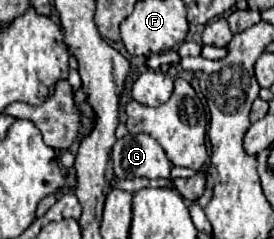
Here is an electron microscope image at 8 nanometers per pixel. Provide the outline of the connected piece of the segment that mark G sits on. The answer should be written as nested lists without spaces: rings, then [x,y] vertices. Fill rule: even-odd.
[[[146,133],[126,135],[112,149],[116,179],[160,179],[170,177],[172,163],[156,139]]]

